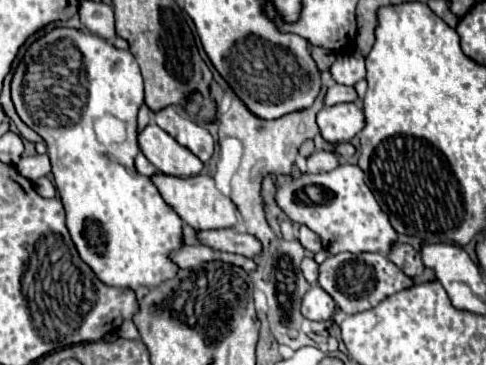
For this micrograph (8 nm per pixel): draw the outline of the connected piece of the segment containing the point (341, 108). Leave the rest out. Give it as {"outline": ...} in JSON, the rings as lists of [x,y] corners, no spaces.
{"outline":[[[336,104],[326,106],[318,112],[318,126],[326,142],[350,142],[364,126],[364,112],[358,104]]]}

